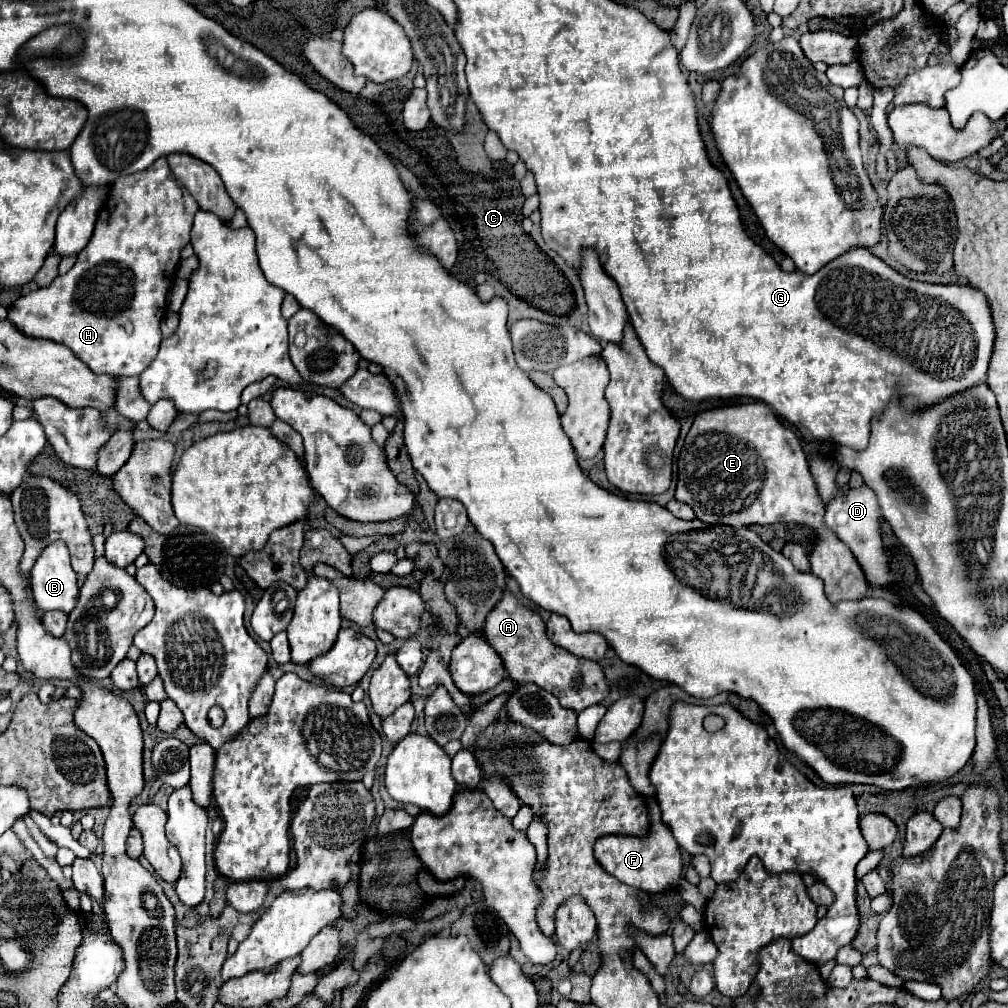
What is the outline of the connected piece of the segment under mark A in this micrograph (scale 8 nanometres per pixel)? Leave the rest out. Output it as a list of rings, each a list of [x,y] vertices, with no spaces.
[[[504,592],[498,606],[488,614],[484,636],[488,644],[504,660],[508,676],[518,684],[534,682],[542,690],[554,694],[564,708],[580,712],[592,704],[600,704],[608,696],[608,680],[598,662],[582,660],[560,646],[554,646],[544,630],[544,622],[536,610],[522,606],[512,592]]]

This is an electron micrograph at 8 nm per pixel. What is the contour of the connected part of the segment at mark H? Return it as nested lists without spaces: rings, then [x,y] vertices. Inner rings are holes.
[[[158,158],[154,162],[154,166],[150,166],[148,170],[144,172],[136,172],[136,174],[130,174],[130,176],[120,176],[114,184],[112,184],[112,190],[110,190],[110,196],[98,216],[98,222],[96,222],[96,228],[94,228],[94,234],[90,238],[90,242],[82,248],[82,252],[78,254],[78,260],[76,264],[62,276],[58,276],[50,286],[46,288],[38,288],[38,290],[32,290],[30,294],[26,296],[20,296],[10,312],[8,312],[8,320],[14,322],[14,326],[24,332],[26,336],[32,336],[32,338],[48,338],[48,340],[54,340],[58,344],[64,344],[68,346],[82,362],[88,364],[88,368],[94,372],[94,374],[110,374],[110,376],[138,376],[142,374],[142,370],[154,360],[154,356],[158,354],[158,348],[160,348],[160,340],[162,340],[162,334],[160,334],[160,322],[166,314],[166,294],[168,294],[168,288],[172,284],[172,268],[176,272],[176,266],[180,262],[180,250],[190,242],[190,230],[192,230],[192,220],[194,220],[194,214],[198,212],[198,204],[196,200],[190,196],[190,192],[180,186],[176,182],[176,178],[170,174],[170,166],[166,162],[166,158]]]

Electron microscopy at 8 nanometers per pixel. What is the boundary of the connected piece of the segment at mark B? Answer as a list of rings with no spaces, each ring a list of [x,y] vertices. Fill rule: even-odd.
[[[54,542],[40,554],[30,572],[30,582],[34,600],[42,612],[62,610],[70,614],[74,604],[78,604],[80,588],[64,542]]]

